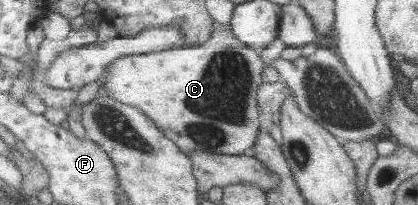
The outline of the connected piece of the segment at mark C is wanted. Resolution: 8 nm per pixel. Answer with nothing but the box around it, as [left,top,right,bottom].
[102,24,266,155]

